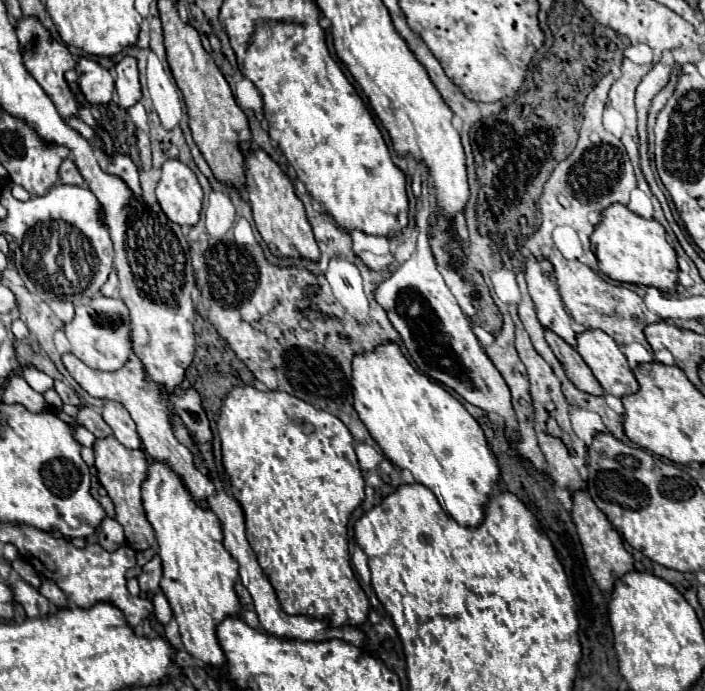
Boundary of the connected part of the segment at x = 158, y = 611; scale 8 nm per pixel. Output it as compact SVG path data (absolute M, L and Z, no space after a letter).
M158 592L158 594L154 596L152 604L154 604L154 614L156 614L156 618L158 618L162 624L168 624L170 618L172 618L172 610L170 610L170 604L168 604L166 596L164 596L162 592Z

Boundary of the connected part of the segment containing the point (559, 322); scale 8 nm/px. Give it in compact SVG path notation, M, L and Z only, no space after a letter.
M530 256L526 260L524 274L526 274L528 290L534 300L540 324L544 328L550 328L558 336L562 336L570 346L574 346L576 332L572 330L572 318L564 310L564 302L558 292L552 264L546 258L536 260Z

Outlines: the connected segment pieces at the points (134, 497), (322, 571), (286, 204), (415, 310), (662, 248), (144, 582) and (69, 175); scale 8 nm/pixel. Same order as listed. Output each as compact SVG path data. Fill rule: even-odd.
M114 436L98 438L92 448L94 448L94 458L96 458L94 466L98 470L98 480L116 506L116 520L124 526L126 544L134 550L152 548L156 538L154 538L154 530L150 526L150 522L146 520L146 514L142 508L142 496L140 496L140 486L146 478L146 468L148 468L148 460L146 460L144 452L122 448L122 444L118 444L118 440Z
M236 386L228 392L224 404L220 410L220 420L218 420L218 434L220 434L222 464L230 482L230 492L234 496L234 500L238 500L238 504L242 506L244 512L244 520L246 520L246 536L248 542L252 546L252 550L256 552L256 558L262 566L262 570L266 572L270 584L276 590L276 596L282 604L282 610L286 614L302 614L302 616L310 616L310 618L328 618L334 626L342 626L342 624L350 624L350 626L360 626L366 616L368 616L368 598L364 594L364 590L360 588L354 570L350 566L350 554L348 554L348 518L350 514L364 502L364 476L362 470L358 466L356 460L356 452L354 452L354 438L350 434L350 430L344 426L344 422L324 410L314 408L312 404L288 394L288 392L278 392L278 390L256 390L254 386Z
M250 150L246 158L246 182L248 198L254 214L256 228L270 252L278 258L306 258L310 262L320 260L320 250L314 240L312 228L308 224L304 204L294 194L294 186L280 166L262 150Z
M422 164L414 166L412 192L416 196L416 224L418 224L418 246L416 252L392 272L374 292L376 302L386 310L392 326L398 330L404 346L408 348L416 368L428 378L436 380L444 388L454 390L472 406L482 408L484 412L496 412L504 418L504 436L510 444L520 442L516 412L510 402L510 390L482 350L478 338L472 332L468 316L458 306L454 294L446 286L442 274L436 268L436 260L428 242L428 228L432 218L432 202L428 192L428 172Z
M610 204L602 212L602 222L594 228L592 236L594 254L598 258L598 268L606 276L618 282L632 282L654 286L660 292L674 292L678 286L678 264L676 252L666 240L666 230L654 218L642 218L630 212L624 204Z
M154 556L148 564L144 564L142 574L138 576L140 590L142 590L142 592L158 592L158 590L160 590L160 578L162 578L160 556Z
M70 156L64 158L64 162L58 170L58 182L60 184L72 184L72 186L82 186L84 184L84 180L82 180L78 168L74 168L74 160L70 160Z

